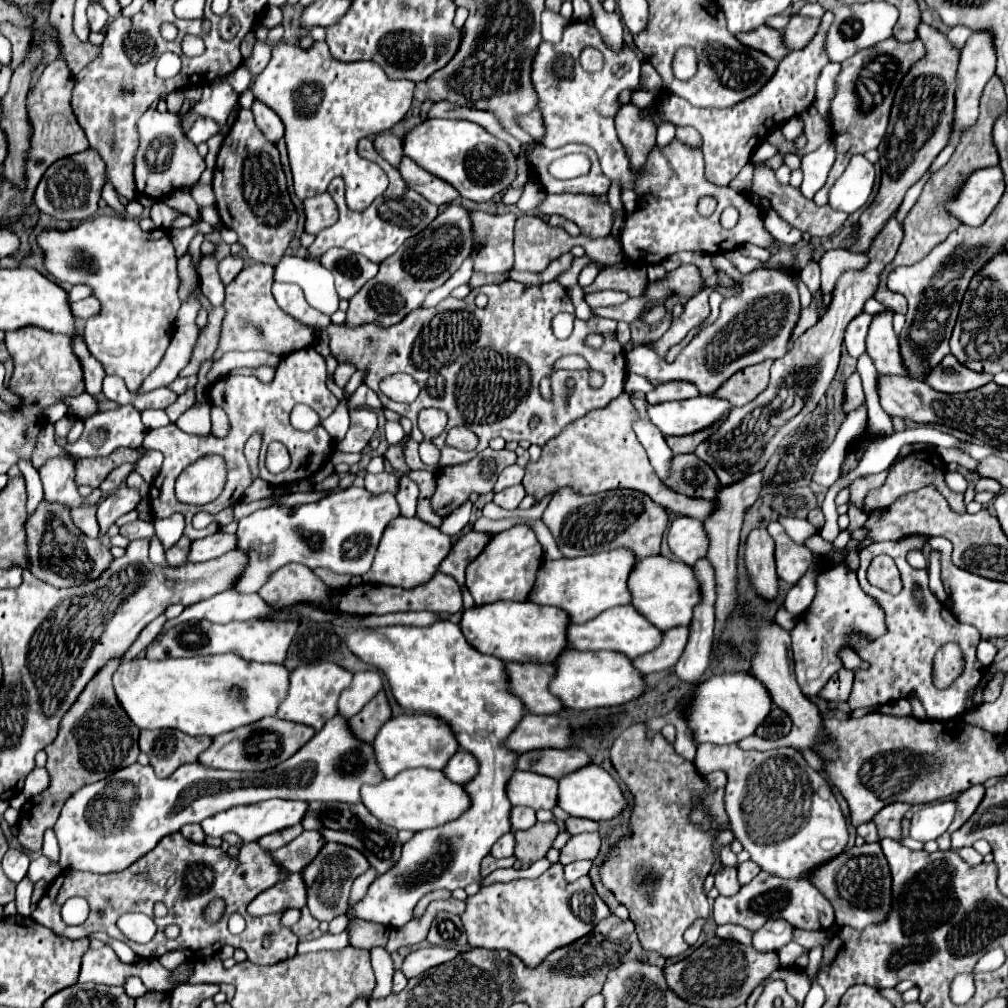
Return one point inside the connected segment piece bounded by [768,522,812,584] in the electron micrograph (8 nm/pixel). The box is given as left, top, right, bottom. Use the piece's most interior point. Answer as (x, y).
(792, 560)

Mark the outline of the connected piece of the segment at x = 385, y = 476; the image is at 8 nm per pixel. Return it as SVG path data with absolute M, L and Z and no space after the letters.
M380 472L380 474L366 474L364 478L364 488L372 494L382 494L382 492L390 492L396 494L398 490L398 476L390 474L390 472Z

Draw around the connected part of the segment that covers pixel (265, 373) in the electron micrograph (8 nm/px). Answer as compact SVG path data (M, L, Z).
M258 366L258 368L241 368L238 370L232 370L229 374L242 374L256 376L260 382L272 382L274 380L274 374L276 374L277 366Z

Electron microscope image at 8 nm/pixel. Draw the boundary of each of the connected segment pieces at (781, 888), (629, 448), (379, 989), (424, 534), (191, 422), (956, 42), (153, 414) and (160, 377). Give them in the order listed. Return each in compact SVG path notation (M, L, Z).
M760 872L750 884L742 886L734 896L718 896L714 902L716 924L740 924L748 930L758 930L770 918L784 918L794 928L828 930L834 924L830 902L808 880L786 880L768 872Z
M628 394L618 396L606 408L590 410L586 416L574 420L568 428L564 428L554 440L548 440L542 446L542 456L536 462L526 464L526 492L534 496L536 504L546 496L554 494L564 486L570 486L578 494L598 494L616 488L630 488L648 494L656 504L672 510L676 514L684 514L696 520L704 520L712 510L714 502L704 498L688 498L674 490L668 490L656 476L646 450L638 442L632 430L632 422L638 418L636 408L630 402Z
M372 948L370 950L370 960L372 960L372 970L376 974L376 988L370 996L370 1000L386 998L392 990L392 974L394 974L392 958L384 948Z
M398 516L386 526L378 552L374 556L374 564L372 564L370 572L366 572L366 576L362 576L362 580L364 582L382 582L382 584L400 586L400 588L420 586L422 582L426 582L434 576L434 572L438 570L440 562L446 558L450 548L452 548L450 536L442 534L438 528L426 524L418 518Z
M202 402L192 406L190 410L186 410L176 426L186 432L186 434L194 434L194 436L208 436L210 434L210 404Z
M954 26L954 28L946 34L946 38L948 38L948 42L950 42L956 50L960 50L960 48L966 44L966 40L970 38L970 34L972 34L972 30L970 30L970 28Z
M148 409L141 413L144 426L147 430L156 429L168 424L168 416L161 409Z
M190 294L182 302L178 318L174 322L174 334L172 334L170 346L168 346L160 366L144 380L144 384L138 390L138 394L144 394L144 392L150 392L150 390L168 386L170 382L176 380L178 372L188 364L190 354L192 354L194 344L196 344L198 334L200 334L198 326L194 322L198 312L200 312L200 308L202 308L202 304L200 304L196 294Z

